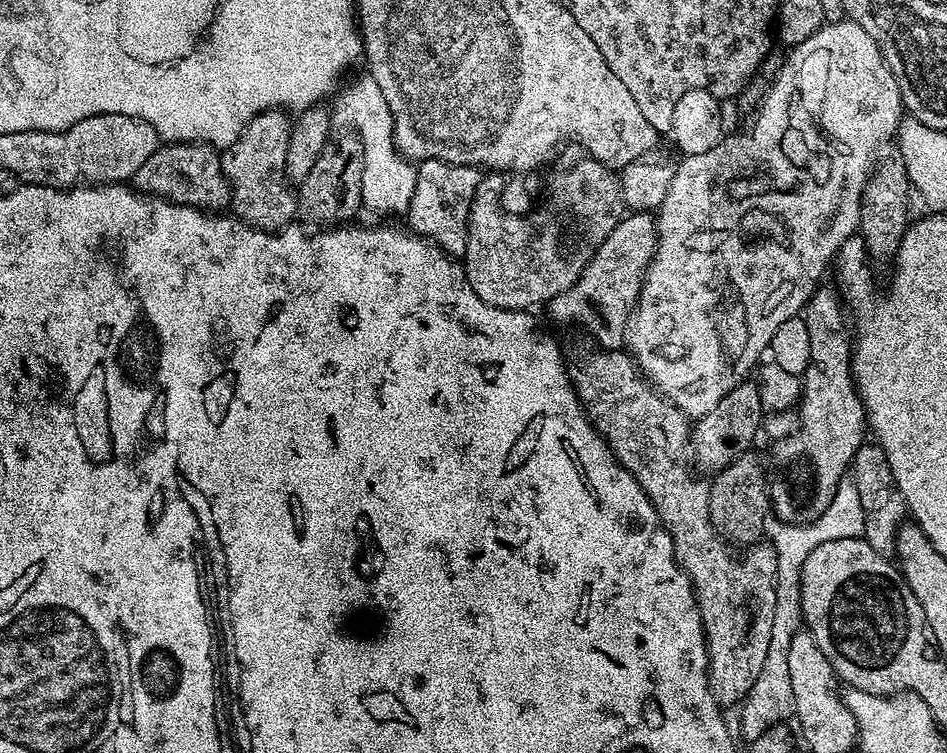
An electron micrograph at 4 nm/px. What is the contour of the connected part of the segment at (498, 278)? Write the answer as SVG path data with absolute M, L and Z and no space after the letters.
M485 175L472 199L468 215L468 248L462 257L464 273L468 276L474 294L478 294L482 302L495 308L528 310L531 304L543 305L556 293L564 291L564 276L556 272L556 244L552 244L552 236L536 236L528 224L520 224L521 213L505 212L502 197L506 180L500 176L503 175Z

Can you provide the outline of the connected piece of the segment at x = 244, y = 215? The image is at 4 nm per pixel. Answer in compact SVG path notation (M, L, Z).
M284 110L260 112L244 128L244 133L219 153L220 169L224 171L224 177L231 188L231 215L249 224L251 228L259 228L261 232L278 232L282 228L289 227L295 221L292 219L297 219L298 216L297 193L285 183L286 177L283 171L280 171L286 160L286 146L292 137L293 121L288 120L288 116L289 113Z

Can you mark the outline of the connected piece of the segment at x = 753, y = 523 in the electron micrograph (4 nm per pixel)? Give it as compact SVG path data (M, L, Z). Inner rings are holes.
M749 450L738 457L729 468L723 468L715 473L708 493L708 509L712 524L717 532L729 542L737 540L740 544L755 545L756 539L763 537L766 532L764 524L764 511L770 508L769 481L766 479L766 468L760 465L760 460L755 456L755 451Z

